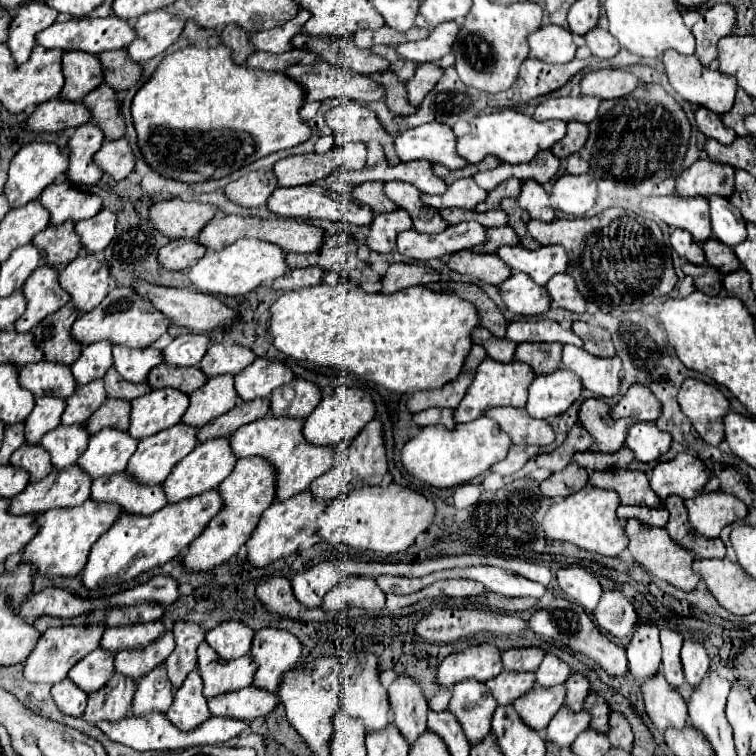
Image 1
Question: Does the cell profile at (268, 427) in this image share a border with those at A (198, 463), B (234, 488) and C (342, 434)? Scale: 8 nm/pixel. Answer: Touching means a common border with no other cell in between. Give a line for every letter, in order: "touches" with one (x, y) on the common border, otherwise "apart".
A: touches (231, 450)
B: touches (271, 468)
C: touches (311, 443)

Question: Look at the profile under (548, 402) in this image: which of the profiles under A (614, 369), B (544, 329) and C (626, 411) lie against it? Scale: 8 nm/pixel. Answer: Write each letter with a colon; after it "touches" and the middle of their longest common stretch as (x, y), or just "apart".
A: touches (573, 374)
B: apart
C: apart

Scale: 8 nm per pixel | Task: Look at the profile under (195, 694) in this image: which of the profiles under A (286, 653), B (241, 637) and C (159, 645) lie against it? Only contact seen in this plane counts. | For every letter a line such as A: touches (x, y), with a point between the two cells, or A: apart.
A: apart
B: apart
C: apart

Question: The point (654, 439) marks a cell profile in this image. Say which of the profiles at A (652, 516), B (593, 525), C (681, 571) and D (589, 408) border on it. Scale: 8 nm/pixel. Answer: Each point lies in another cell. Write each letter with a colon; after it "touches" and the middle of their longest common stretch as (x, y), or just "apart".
A: apart
B: apart
C: apart
D: touches (626, 434)

